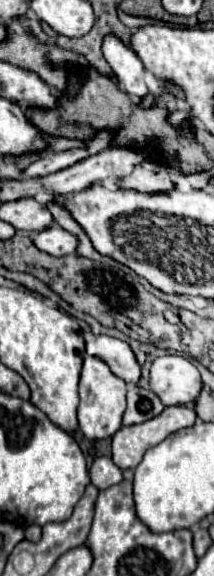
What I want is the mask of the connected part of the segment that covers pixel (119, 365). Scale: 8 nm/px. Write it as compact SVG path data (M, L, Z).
M100 335L96 337L94 343L86 345L86 353L100 357L102 361L108 363L108 367L112 369L114 375L118 375L122 381L136 385L140 381L142 375L142 367L132 351L132 347L126 341L108 337L108 335Z

